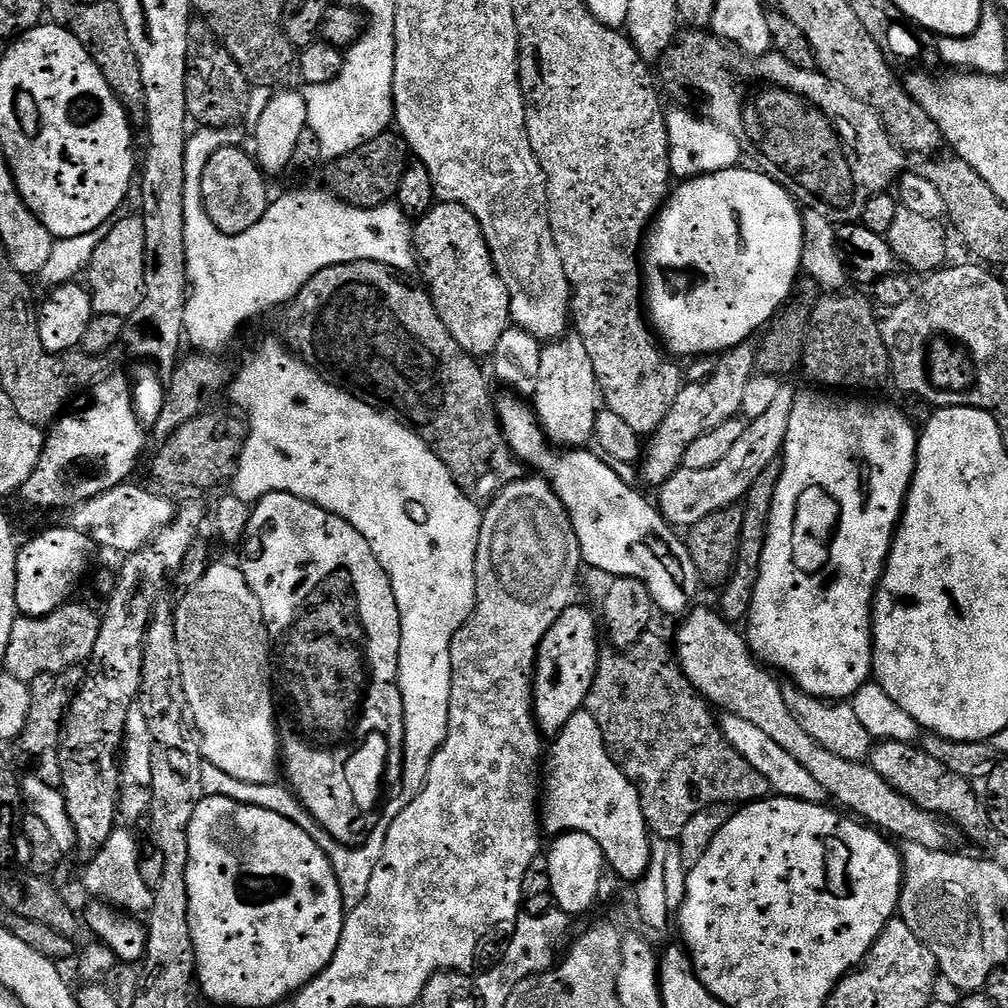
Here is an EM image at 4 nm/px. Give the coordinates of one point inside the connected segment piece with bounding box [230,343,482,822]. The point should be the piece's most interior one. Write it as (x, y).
(307, 436)

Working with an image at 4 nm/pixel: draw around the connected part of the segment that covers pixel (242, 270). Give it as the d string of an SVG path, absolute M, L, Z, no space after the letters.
M201 127L200 132L193 131L188 138L186 146L186 198L184 199L184 209L186 210L186 266L188 267L188 301L184 307L184 335L187 343L193 344L193 349L203 350L208 354L216 354L224 348L236 335L240 332L240 327L247 320L252 320L255 316L260 316L263 312L268 312L272 307L283 306L289 304L292 299L302 290L302 286L306 286L306 282L310 282L312 278L322 270L326 270L330 266L338 266L339 264L349 264L350 262L358 262L359 260L377 260L383 264L391 264L398 272L405 274L411 273L412 267L417 267L418 257L416 255L416 246L414 243L414 224L413 221L400 209L395 203L389 202L379 204L376 208L362 208L355 204L348 203L347 200L339 200L338 197L332 195L331 191L320 188L308 188L305 192L288 192L281 200L273 199L269 203L266 214L257 224L250 226L250 230L246 230L237 236L227 236L222 234L222 230L218 230L218 226L214 226L214 222L210 222L210 218L204 209L204 199L202 198L202 170L206 170L206 162L210 162L210 158L218 148L229 147L233 143L231 131L228 128L206 128Z

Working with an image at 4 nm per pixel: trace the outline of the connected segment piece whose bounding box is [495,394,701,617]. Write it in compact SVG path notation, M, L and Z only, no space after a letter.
M511 395L495 401L500 429L516 459L543 476L566 506L578 534L583 563L605 572L608 578L638 578L650 590L652 603L659 611L661 608L676 617L687 613L701 582L681 533L660 515L653 501L651 504L642 493L635 492L603 455L584 452L588 450L583 447L561 450L553 446L540 427L533 405L519 395Z

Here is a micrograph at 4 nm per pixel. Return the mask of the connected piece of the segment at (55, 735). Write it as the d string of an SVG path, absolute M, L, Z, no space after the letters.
M83 667L67 668L61 672L38 674L28 685L30 690L30 718L26 718L26 730L22 730L18 741L20 752L32 763L31 775L42 778L46 786L60 788L62 766L60 765L60 733L64 731L64 717L76 697L76 691L84 680Z

